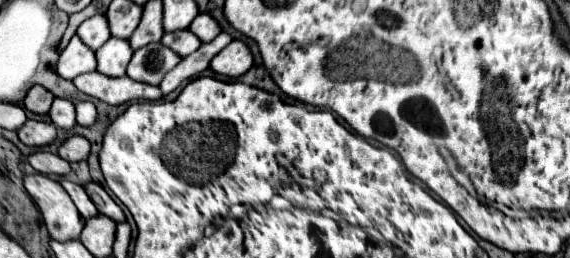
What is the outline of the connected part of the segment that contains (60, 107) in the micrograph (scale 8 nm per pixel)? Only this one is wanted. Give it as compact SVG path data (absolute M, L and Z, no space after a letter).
M55 98L51 110L49 110L49 116L53 120L53 124L57 128L63 128L63 130L71 130L77 120L75 120L75 104L69 102L69 100L61 100L61 98Z

